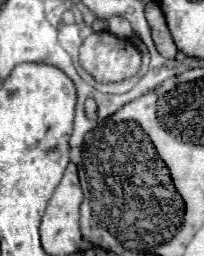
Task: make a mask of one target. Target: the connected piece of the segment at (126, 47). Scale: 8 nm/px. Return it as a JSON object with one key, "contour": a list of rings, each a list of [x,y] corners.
{"contour":[[[106,30],[92,32],[80,46],[80,66],[102,84],[120,82],[138,74],[140,52],[130,40],[122,40]]]}

